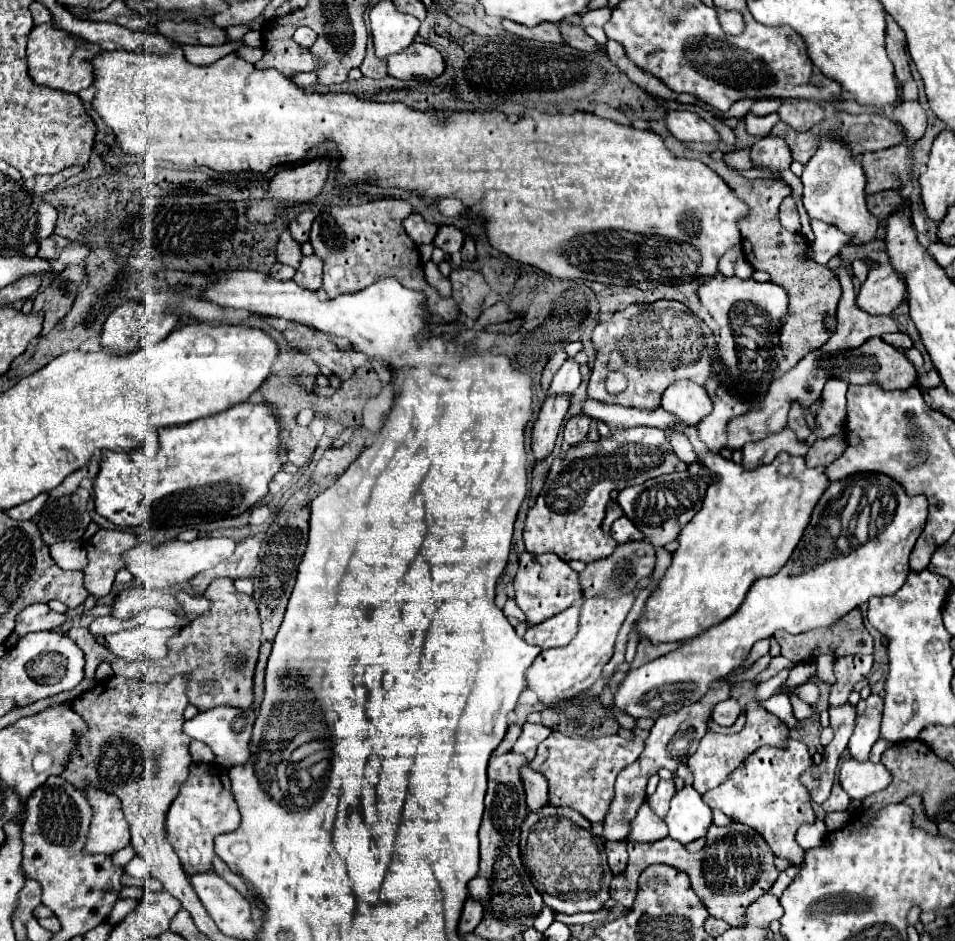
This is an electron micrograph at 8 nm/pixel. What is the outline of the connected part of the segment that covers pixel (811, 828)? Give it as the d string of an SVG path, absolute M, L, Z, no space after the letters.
M816 819L812 825L802 825L796 834L796 841L805 851L822 845L826 837L826 825Z

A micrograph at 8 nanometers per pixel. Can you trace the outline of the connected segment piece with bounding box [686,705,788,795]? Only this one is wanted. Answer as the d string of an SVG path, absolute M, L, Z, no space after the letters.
M748 705L748 721L744 725L744 729L736 735L722 735L722 733L708 733L700 745L698 751L686 761L686 765L690 767L692 775L694 775L694 789L704 795L708 789L720 785L720 781L724 781L746 757L748 753L754 753L756 749L764 747L764 745L782 745L788 739L788 727L772 713L768 713L766 709L758 707L758 705Z

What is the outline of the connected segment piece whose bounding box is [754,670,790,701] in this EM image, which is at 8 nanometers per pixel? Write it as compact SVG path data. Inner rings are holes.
M783 670L768 681L761 683L754 697L761 701L769 699L788 678L789 672L789 670Z

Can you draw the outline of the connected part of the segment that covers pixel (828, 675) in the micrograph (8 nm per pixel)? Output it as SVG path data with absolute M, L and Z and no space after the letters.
M818 655L816 657L816 665L818 665L818 679L820 681L824 681L824 683L834 683L836 681L836 677L834 677L834 673L832 673L832 661L834 657L832 655Z

